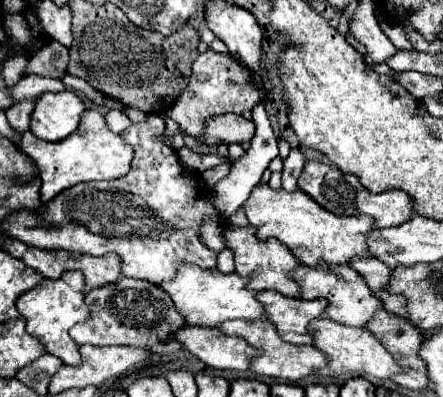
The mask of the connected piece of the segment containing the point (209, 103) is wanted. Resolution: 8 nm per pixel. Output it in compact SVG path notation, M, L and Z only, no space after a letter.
M208 49L194 61L190 83L184 89L184 93L174 101L174 105L168 113L180 125L182 133L202 139L206 121L210 117L224 115L224 113L244 113L250 109L250 103L262 99L260 91L256 91L256 97L254 97L254 91L252 91L252 85L248 83L248 79L250 79L248 69L244 65L238 65L238 61L234 57L220 55L212 49Z

